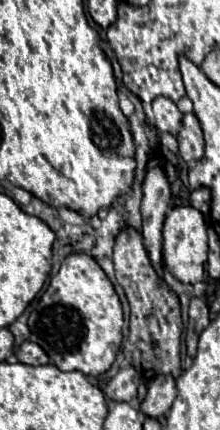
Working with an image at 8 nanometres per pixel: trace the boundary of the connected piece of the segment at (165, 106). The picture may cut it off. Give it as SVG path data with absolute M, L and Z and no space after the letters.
M157 97L153 101L153 113L155 113L155 127L159 131L167 131L171 135L179 133L183 113L177 109L177 105L171 99Z

